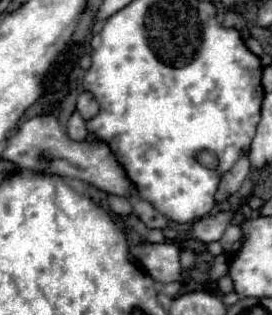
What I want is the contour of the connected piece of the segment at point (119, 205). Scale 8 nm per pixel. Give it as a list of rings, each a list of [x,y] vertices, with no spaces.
[[[109,194],[109,196],[107,196],[107,202],[109,202],[109,208],[111,208],[115,214],[119,214],[119,216],[131,214],[131,204],[129,204],[127,200],[123,200],[123,198]]]

